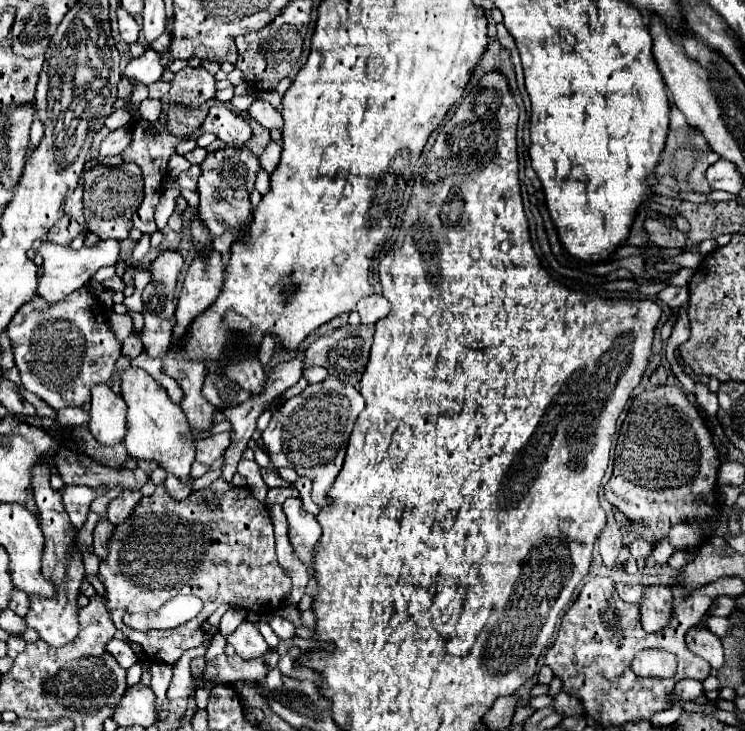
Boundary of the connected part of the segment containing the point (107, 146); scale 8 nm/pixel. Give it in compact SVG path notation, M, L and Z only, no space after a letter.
M119 127L111 131L101 143L101 157L119 155L131 143L131 127Z

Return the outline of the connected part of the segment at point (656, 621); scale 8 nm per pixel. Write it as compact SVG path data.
M647 585L641 605L641 625L647 633L663 629L671 619L671 589L665 585Z

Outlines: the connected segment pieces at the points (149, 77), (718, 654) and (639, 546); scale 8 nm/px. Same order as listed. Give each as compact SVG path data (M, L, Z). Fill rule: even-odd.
M151 47L137 59L133 59L127 69L125 69L125 77L135 77L139 81L143 81L145 85L151 85L155 81L159 81L163 73L163 65L161 65L161 55L157 51L153 51Z
M691 627L685 635L685 641L687 641L687 647L703 657L713 669L719 669L723 665L723 645L721 645L721 639L711 633L707 627Z
M635 539L631 545L629 545L629 551L635 559L639 557L647 557L651 553L651 543L649 541L643 541L643 539Z

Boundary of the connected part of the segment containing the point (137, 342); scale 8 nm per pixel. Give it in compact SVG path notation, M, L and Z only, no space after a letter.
M131 335L129 339L123 341L123 355L125 355L125 357L135 359L135 357L141 355L141 351L143 351L143 347L141 347L141 339L139 339L139 335Z

